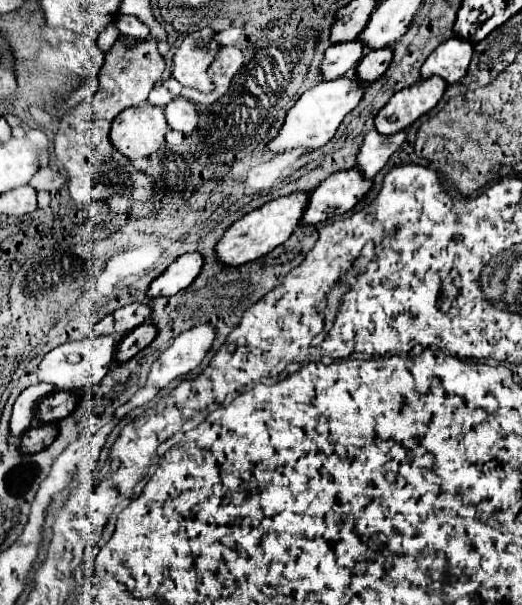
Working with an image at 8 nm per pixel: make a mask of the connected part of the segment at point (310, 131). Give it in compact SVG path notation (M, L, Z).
M335 78L335 80L327 80L321 82L313 88L309 88L299 100L297 104L289 110L285 124L279 132L279 136L275 140L271 140L269 150L271 152L287 152L293 148L305 148L305 150L315 150L325 146L337 132L339 124L343 122L343 118L363 100L365 94L365 82L357 80L357 78Z

